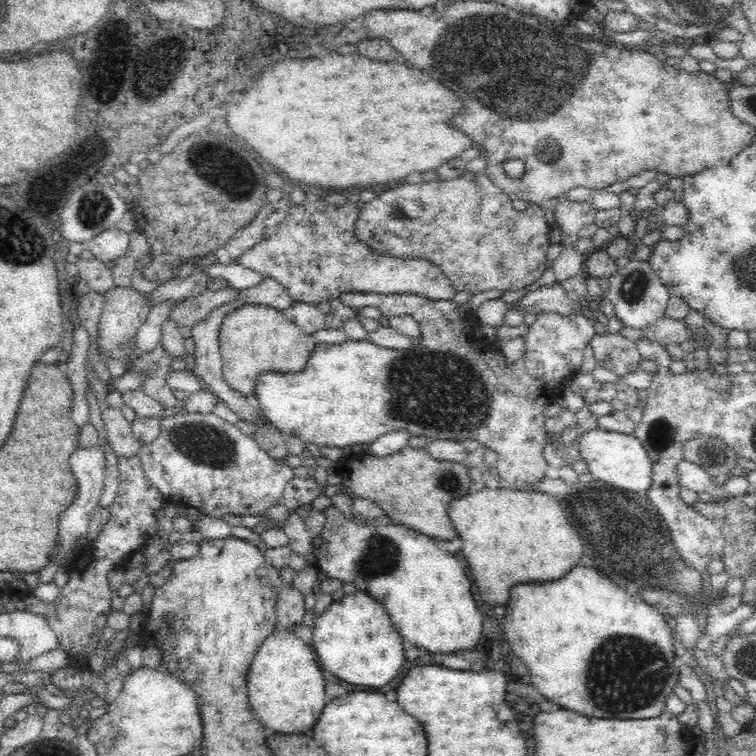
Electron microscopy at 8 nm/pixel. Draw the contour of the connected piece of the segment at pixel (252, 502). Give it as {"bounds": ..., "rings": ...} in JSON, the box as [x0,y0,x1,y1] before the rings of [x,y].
{"bounds":[138,410,295,519],"rings":[[[180,410],[173,416],[161,418],[160,422],[158,436],[150,440],[150,444],[140,446],[138,457],[152,486],[175,506],[192,506],[200,515],[218,519],[222,519],[226,514],[258,515],[277,503],[277,498],[295,477],[292,473],[293,468],[286,464],[285,459],[268,455],[252,435],[245,435],[235,425],[228,424],[214,413]]]}

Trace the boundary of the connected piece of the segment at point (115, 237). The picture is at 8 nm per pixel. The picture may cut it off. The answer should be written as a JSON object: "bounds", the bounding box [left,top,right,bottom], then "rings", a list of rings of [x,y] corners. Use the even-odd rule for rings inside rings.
{"bounds":[82,226,129,263],"rings":[[[115,226],[86,241],[82,246],[92,251],[94,259],[102,263],[113,262],[121,258],[129,248],[129,233],[118,230]]]}

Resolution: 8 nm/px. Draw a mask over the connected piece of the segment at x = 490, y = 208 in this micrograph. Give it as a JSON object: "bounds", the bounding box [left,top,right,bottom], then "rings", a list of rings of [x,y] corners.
{"bounds":[355,170,552,295],"rings":[[[467,170],[464,175],[448,180],[438,178],[418,184],[403,182],[396,188],[379,192],[378,196],[372,201],[359,204],[355,234],[356,237],[373,252],[382,253],[384,256],[394,256],[395,258],[422,258],[423,260],[428,260],[431,264],[436,264],[450,280],[451,285],[456,287],[456,292],[466,290],[475,295],[479,292],[484,292],[486,289],[494,289],[501,292],[518,290],[540,279],[544,272],[550,267],[550,263],[546,261],[546,251],[551,245],[550,229],[552,226],[548,225],[548,222],[544,219],[545,211],[539,205],[528,203],[525,210],[518,211],[512,207],[512,201],[513,200],[510,199],[504,191],[492,183],[490,175],[484,170],[478,172]]]}

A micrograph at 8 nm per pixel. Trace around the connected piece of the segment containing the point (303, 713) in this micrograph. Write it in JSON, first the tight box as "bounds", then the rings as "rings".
{"bounds":[247,629,326,733],"rings":[[[276,629],[272,632],[254,654],[247,678],[247,695],[258,722],[266,728],[272,728],[274,733],[308,733],[322,714],[326,704],[324,694],[326,682],[311,645],[296,637],[292,630]]]}

